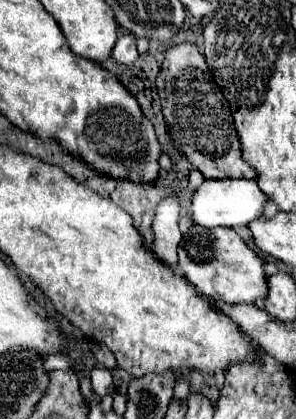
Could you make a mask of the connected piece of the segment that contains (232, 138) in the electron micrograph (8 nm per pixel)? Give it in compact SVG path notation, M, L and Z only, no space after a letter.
M179 42L167 50L157 74L157 92L163 94L163 116L167 120L173 142L181 146L187 160L209 180L221 178L253 178L253 170L241 158L241 144L233 130L233 116L225 96L213 82L205 64L205 56L193 42Z

